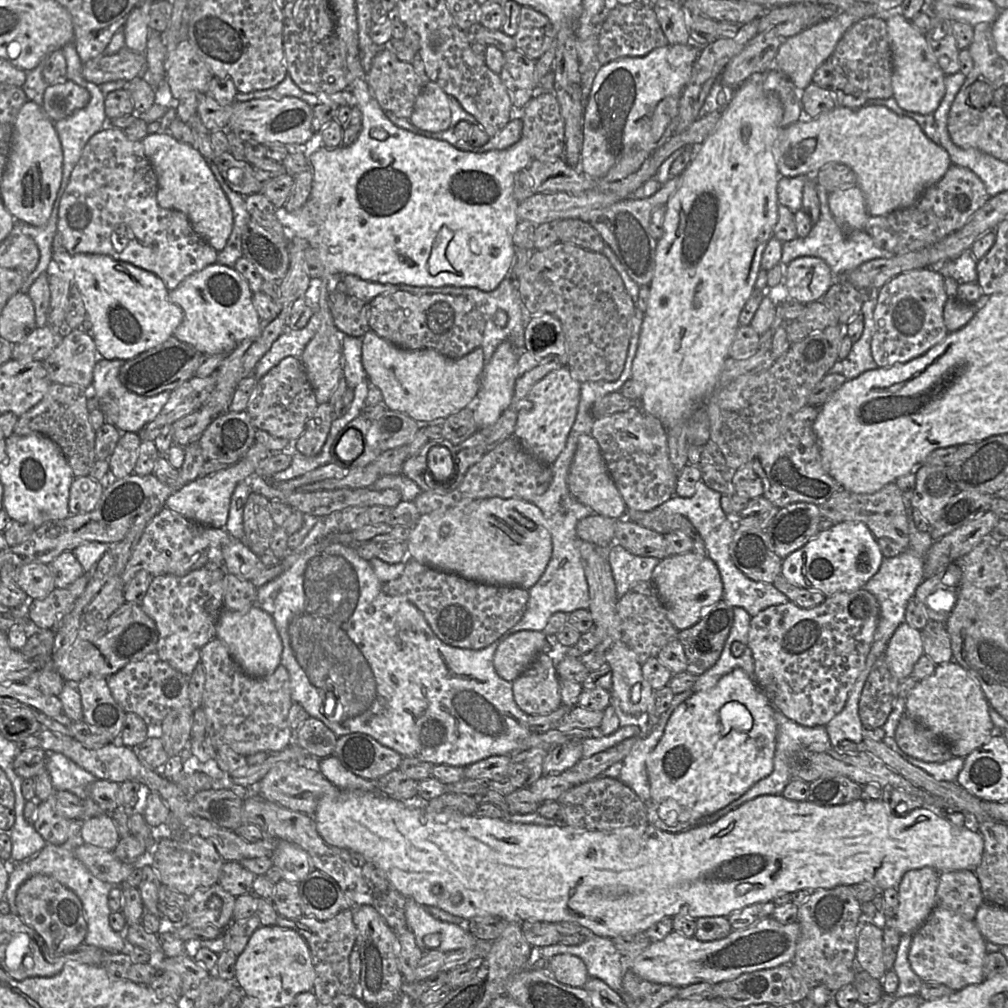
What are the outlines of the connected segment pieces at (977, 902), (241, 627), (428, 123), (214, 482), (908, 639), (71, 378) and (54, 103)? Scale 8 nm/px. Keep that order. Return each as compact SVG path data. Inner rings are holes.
M973 871L940 873L936 905L951 910L967 920L975 920L984 898L979 879Z
M254 604L247 611L231 611L223 607L216 627L216 637L228 648L231 656L250 677L265 678L280 665L283 645L272 616Z
M428 82L418 98L409 121L418 129L430 133L450 128L449 96L435 82Z
M242 458L234 465L213 475L198 478L174 492L166 501L166 507L185 518L214 528L225 528L230 501L236 486L256 473L259 462Z
M903 622L889 640L884 658L891 673L903 681L912 674L919 658L924 654L921 630Z
M80 329L67 333L43 361L52 383L89 390L97 363L94 340Z
M66 80L47 87L42 108L47 117L55 123L86 107L89 101L90 93L86 88Z

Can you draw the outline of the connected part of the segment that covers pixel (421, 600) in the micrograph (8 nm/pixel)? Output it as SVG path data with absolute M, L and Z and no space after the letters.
M411 558L405 559L405 568L400 577L382 583L381 588L386 595L404 596L415 605L442 642L474 650L489 646L515 626L522 618L529 599L529 592L525 588L471 581Z

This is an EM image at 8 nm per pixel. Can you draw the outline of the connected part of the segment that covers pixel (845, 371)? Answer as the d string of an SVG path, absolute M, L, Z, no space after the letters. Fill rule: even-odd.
M858 289L863 297L861 314L864 317L864 329L861 337L853 343L850 353L843 360L838 360L828 373L838 373L846 380L851 380L862 373L878 368L871 352L872 337L875 332L874 311L877 300L869 300L869 290Z

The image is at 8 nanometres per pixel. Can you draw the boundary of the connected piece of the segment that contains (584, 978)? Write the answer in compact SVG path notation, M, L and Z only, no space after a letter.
M559 953L548 962L549 972L560 983L583 987L589 979L584 961L572 954Z

